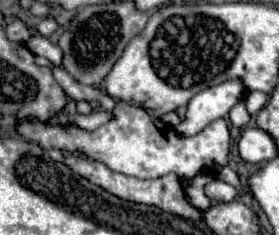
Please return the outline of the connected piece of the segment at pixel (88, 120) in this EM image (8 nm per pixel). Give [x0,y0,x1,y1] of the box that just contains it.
[65,99,112,131]

